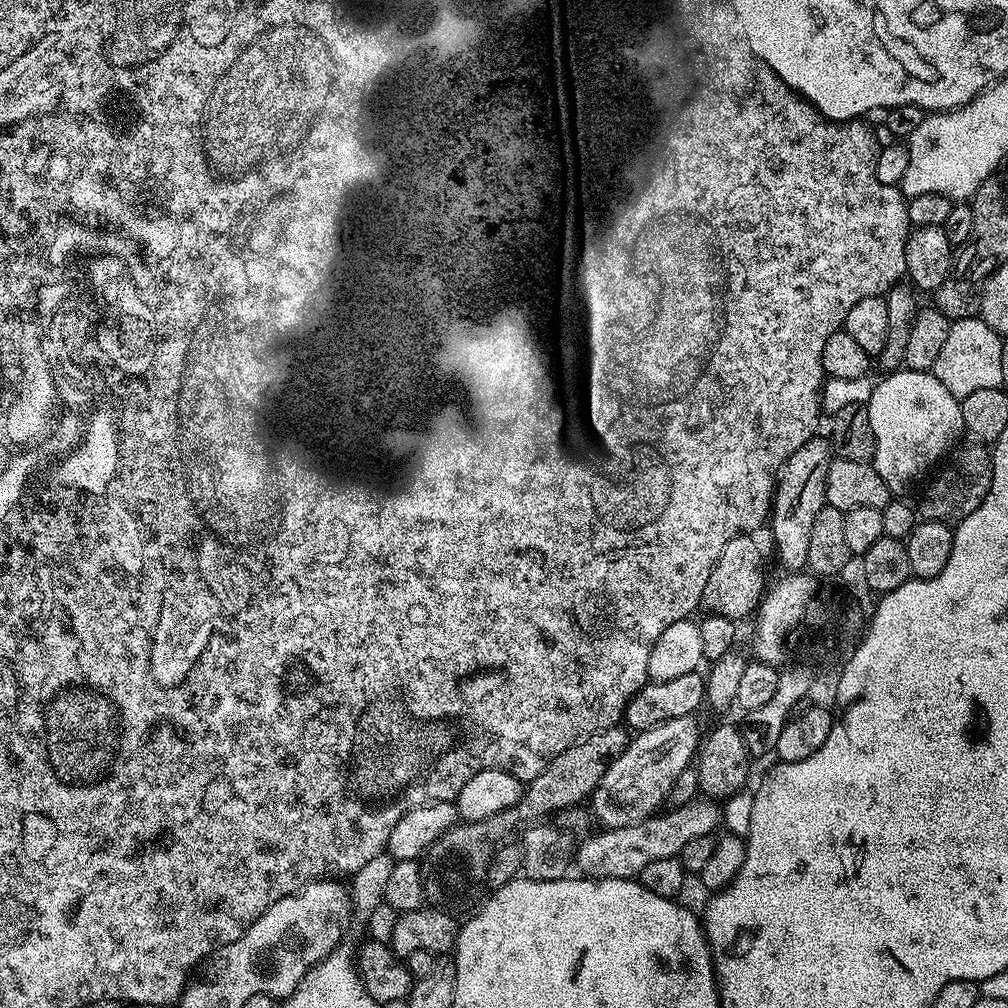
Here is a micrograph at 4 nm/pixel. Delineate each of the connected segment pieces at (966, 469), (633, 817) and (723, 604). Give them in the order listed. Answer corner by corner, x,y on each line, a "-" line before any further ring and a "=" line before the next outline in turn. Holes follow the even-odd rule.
968,442
965,448
957,447
947,457
944,469
933,478
924,492
924,497
918,503
918,512
925,520
942,522
949,526
960,524
986,498
986,494
992,485
992,458
989,449
979,442
-
956,452
956,453
955,453
=
695,715
674,718
654,730
637,732
628,741
628,749
608,767
602,782
590,797
592,812
604,828
634,826
647,820
665,805
675,780
695,761
702,739
=
752,534
736,536
726,546
726,550
722,550
722,558
718,558
706,582
706,590
702,590
700,602
705,613
740,622
743,616
751,617
759,609
766,591
764,552
754,537

